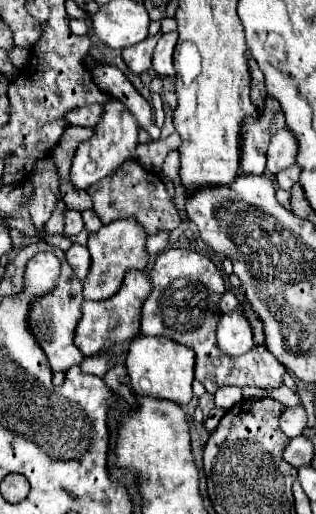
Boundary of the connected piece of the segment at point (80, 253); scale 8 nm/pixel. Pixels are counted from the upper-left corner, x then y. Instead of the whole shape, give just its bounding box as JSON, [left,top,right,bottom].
[65,244,91,282]

